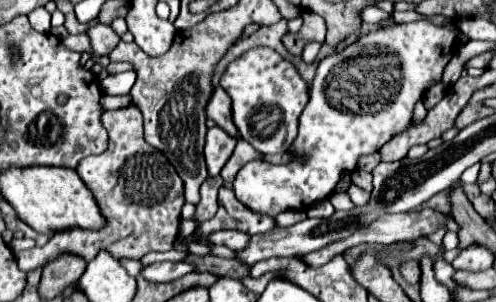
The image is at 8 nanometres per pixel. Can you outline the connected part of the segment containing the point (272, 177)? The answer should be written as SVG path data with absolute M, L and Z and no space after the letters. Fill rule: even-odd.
M412 22L412 24L396 24L392 28L382 28L378 32L362 34L360 40L348 46L340 54L326 56L318 64L318 72L310 90L310 102L306 104L300 116L298 138L292 144L292 150L306 154L306 164L292 162L288 166L274 166L264 160L252 160L234 178L236 196L244 196L244 206L256 214L278 216L286 210L308 210L310 204L328 198L340 172L352 172L356 168L356 160L362 154L378 152L394 134L402 132L410 120L416 100L430 88L436 80L442 78L444 66L456 52L456 38L448 26L434 26L430 22ZM378 96L388 96L386 106L380 106Z

